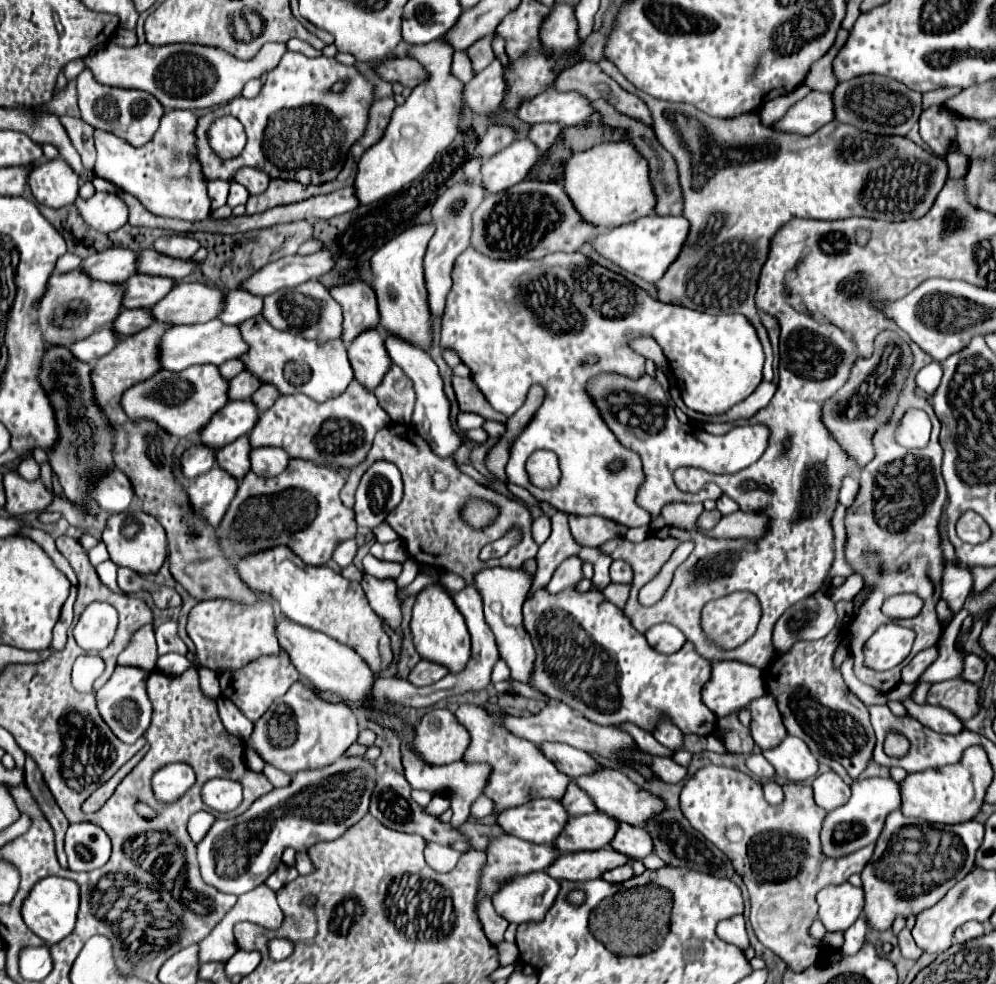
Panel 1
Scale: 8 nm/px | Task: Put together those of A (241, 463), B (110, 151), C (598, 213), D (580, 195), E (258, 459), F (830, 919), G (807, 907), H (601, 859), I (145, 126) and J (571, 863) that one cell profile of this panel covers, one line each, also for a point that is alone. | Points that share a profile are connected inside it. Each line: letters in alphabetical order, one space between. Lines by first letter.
A
B
C D
E
F
G
H J
I

